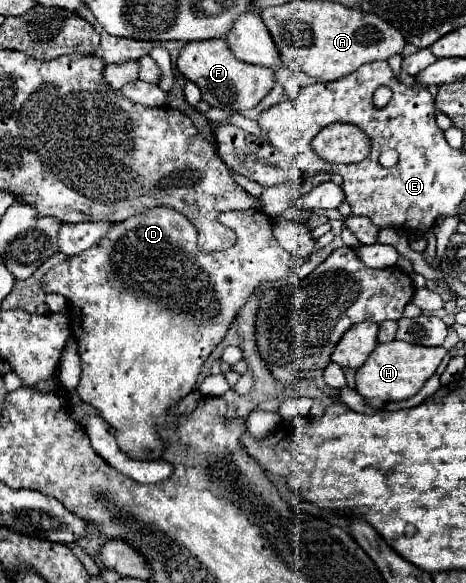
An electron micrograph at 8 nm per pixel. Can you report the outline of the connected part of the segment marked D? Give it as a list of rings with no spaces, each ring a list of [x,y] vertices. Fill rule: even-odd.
[[[158,206],[152,210],[144,210],[138,212],[134,216],[130,216],[124,222],[114,224],[108,234],[96,244],[92,246],[88,252],[78,254],[74,258],[64,260],[62,264],[50,268],[42,280],[42,288],[46,294],[62,294],[68,300],[68,318],[70,318],[70,328],[72,328],[72,338],[78,342],[78,354],[80,354],[80,364],[82,364],[82,374],[80,374],[80,382],[76,386],[76,392],[80,396],[82,402],[92,404],[94,408],[100,410],[100,416],[110,422],[118,432],[116,432],[116,440],[120,450],[124,450],[130,458],[134,460],[158,460],[162,456],[162,440],[156,434],[156,426],[160,424],[174,424],[176,416],[168,416],[168,408],[174,406],[182,396],[186,396],[188,392],[194,390],[196,380],[198,380],[198,372],[204,364],[204,360],[210,356],[210,352],[216,348],[216,344],[220,344],[226,336],[228,326],[234,322],[238,310],[246,304],[248,296],[252,294],[252,290],[268,280],[278,280],[284,278],[292,272],[292,254],[286,252],[274,238],[274,222],[270,216],[266,216],[264,212],[256,212],[256,210],[234,210],[234,212],[222,212],[218,216],[220,224],[224,224],[226,228],[232,228],[236,232],[237,241],[234,246],[222,250],[222,252],[212,252],[212,254],[202,254],[198,248],[198,232],[192,226],[192,222],[188,222],[188,218],[184,218],[184,214],[166,208],[166,206]]]

